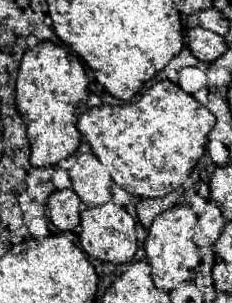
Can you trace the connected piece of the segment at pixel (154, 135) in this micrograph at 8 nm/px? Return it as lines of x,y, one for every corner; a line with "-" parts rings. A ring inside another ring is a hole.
170,80
156,82
138,100
120,102
116,106
100,104
88,108
77,117
77,128
81,136
84,136
84,140
88,140
92,152
106,168
112,184
132,196
164,196
176,190
202,158
208,132
212,130
212,126
214,126
212,114
202,104
198,104
192,94
182,92

